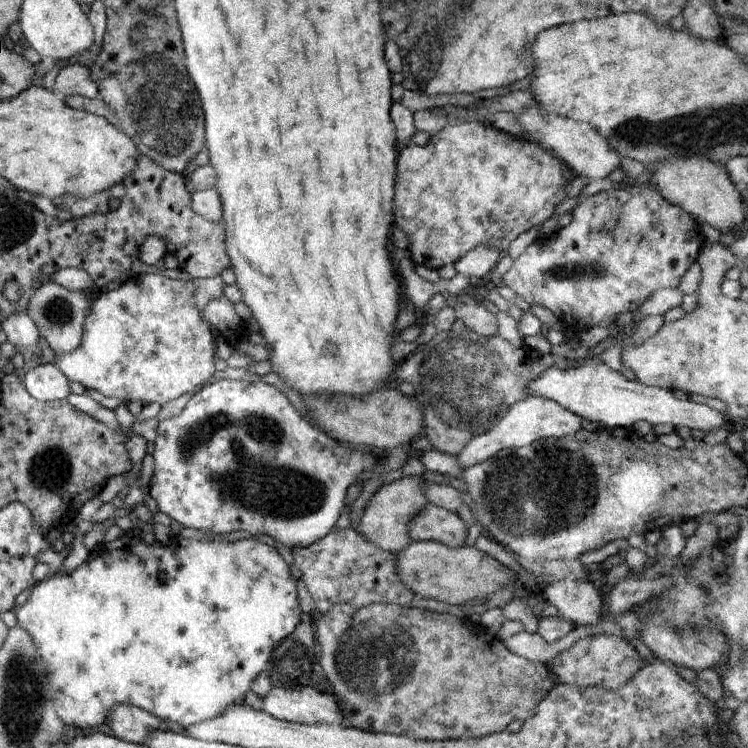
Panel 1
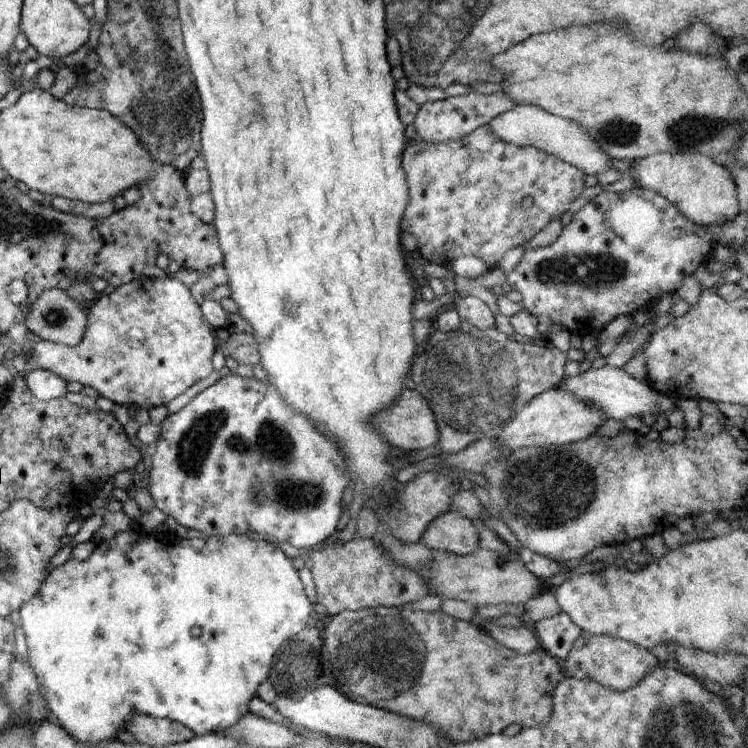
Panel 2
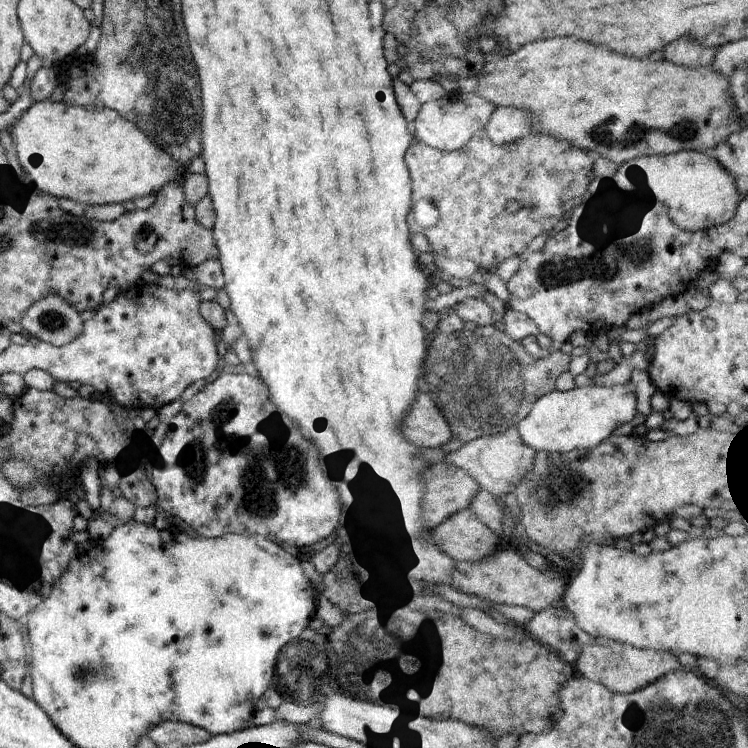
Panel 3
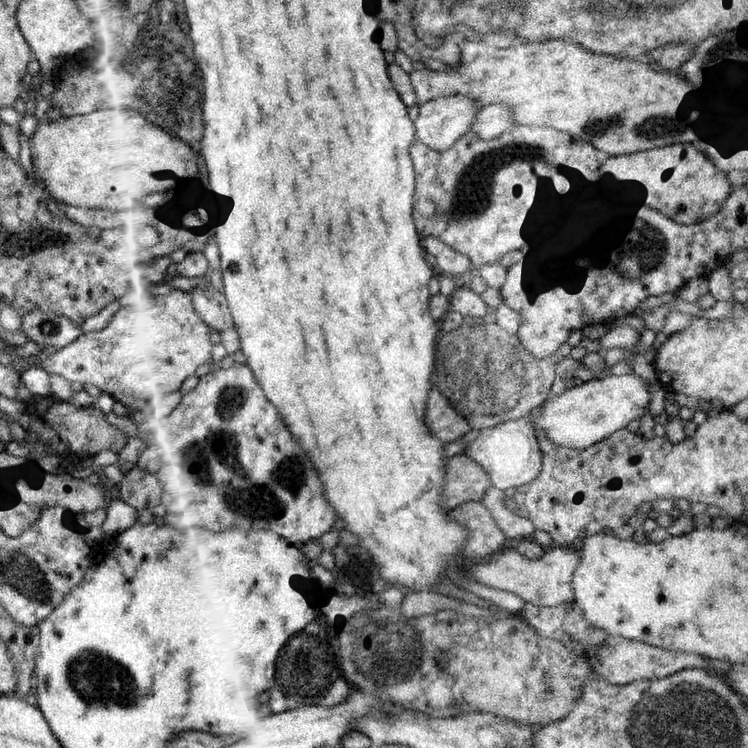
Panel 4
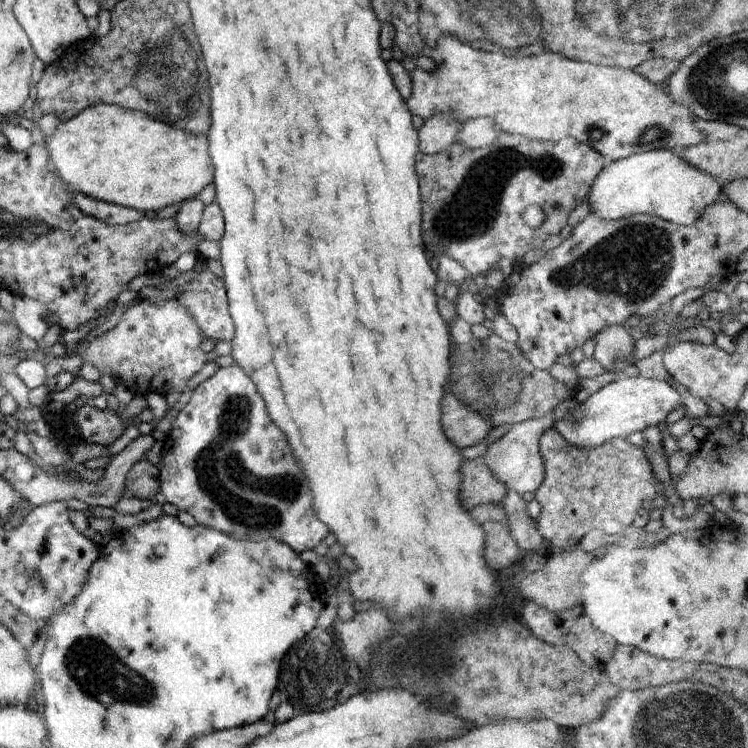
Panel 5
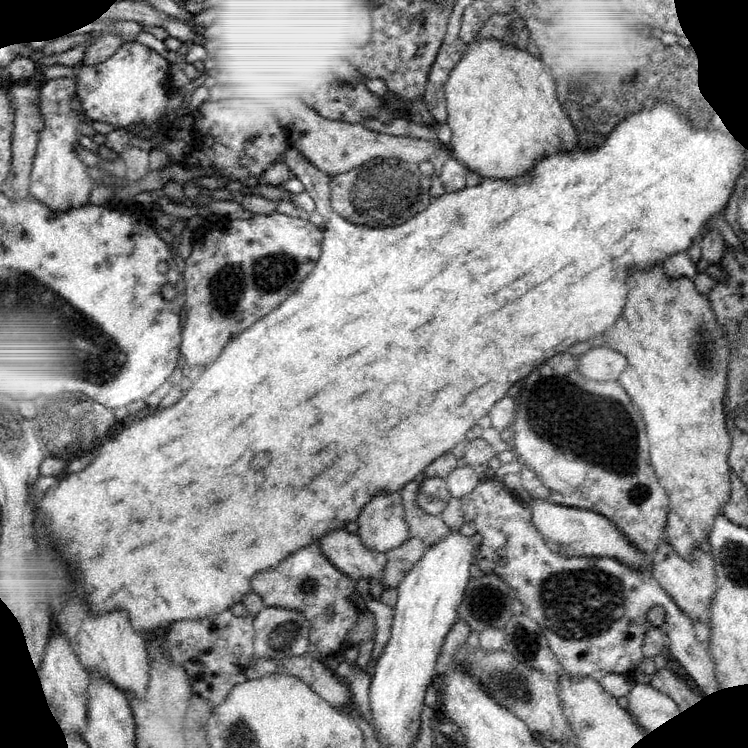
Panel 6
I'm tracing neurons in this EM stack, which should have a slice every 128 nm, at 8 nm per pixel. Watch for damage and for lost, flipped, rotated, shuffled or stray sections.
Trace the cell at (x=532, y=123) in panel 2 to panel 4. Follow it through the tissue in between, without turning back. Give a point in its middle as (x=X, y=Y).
(x=494, y=121)

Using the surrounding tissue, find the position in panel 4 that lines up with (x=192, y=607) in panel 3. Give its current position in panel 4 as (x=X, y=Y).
(x=195, y=613)

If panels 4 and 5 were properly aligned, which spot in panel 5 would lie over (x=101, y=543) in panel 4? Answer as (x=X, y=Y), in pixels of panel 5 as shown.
(x=100, y=537)

